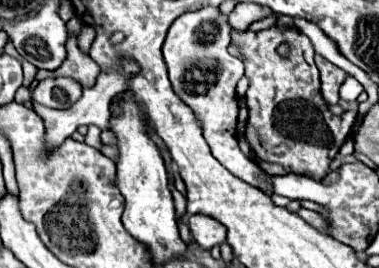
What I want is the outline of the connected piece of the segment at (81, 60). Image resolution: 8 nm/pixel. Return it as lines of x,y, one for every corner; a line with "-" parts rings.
74,33
68,35
66,51
68,51
68,59
66,59
64,67
60,67
60,71
54,71
54,73
44,71
44,77
48,77
48,75
54,75
54,77
72,77
82,87
92,87
92,83
96,83
96,75
99,74
100,68
90,59
88,53
82,53
78,49

